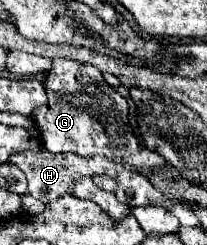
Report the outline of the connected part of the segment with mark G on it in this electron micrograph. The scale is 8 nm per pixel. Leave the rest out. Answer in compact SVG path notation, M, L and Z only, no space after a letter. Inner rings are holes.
M53 59L53 67L47 73L45 89L47 89L49 101L47 101L47 105L35 109L33 121L41 129L43 145L47 151L51 151L51 153L71 151L71 153L83 155L83 157L103 155L115 163L127 163L135 169L171 169L169 163L165 161L165 157L161 157L161 153L147 149L141 143L141 139L133 133L133 127L129 125L129 119L127 119L129 107L125 105L125 97L121 97L117 93L117 89L113 89L103 79L103 73L99 73L99 69L95 69L93 65L83 65L83 63L77 63L71 59Z

